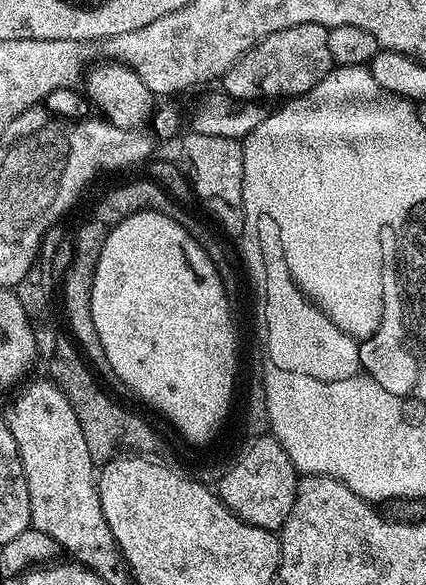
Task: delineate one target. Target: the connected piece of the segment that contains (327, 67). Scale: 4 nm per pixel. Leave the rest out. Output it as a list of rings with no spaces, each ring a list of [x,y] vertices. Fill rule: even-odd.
[[[296,24],[292,28],[284,28],[280,32],[272,32],[264,40],[255,44],[248,53],[240,56],[236,63],[236,74],[240,74],[246,84],[264,86],[266,92],[254,94],[254,102],[263,100],[289,100],[300,94],[306,94],[324,76],[335,69],[332,52],[328,52],[328,29],[316,24]]]

